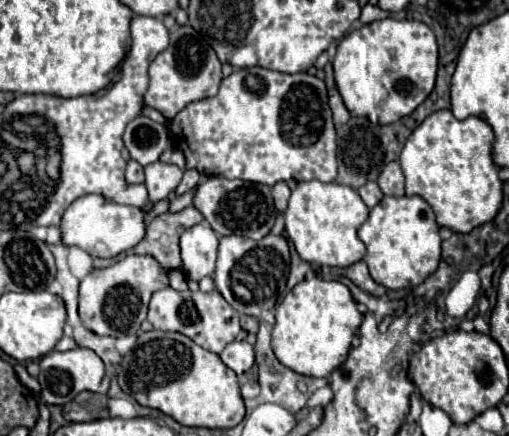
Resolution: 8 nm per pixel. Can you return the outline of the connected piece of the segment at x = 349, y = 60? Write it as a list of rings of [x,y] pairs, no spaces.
[[[382,19],[368,23],[344,37],[338,43],[332,65],[338,91],[342,93],[342,101],[346,101],[346,109],[350,109],[350,113],[356,117],[370,119],[374,125],[390,125],[410,115],[432,93],[438,69],[438,45],[434,33],[422,21]]]

